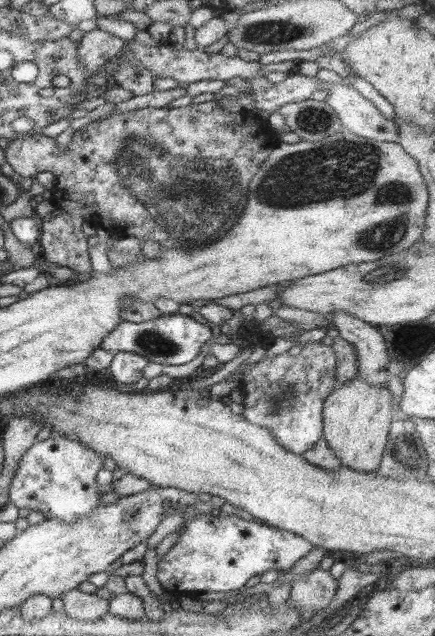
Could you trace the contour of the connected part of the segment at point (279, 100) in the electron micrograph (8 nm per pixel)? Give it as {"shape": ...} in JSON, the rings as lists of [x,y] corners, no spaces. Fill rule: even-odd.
{"shape":[[[297,71],[280,83],[272,83],[265,76],[258,76],[249,81],[256,98],[256,113],[261,111],[276,111],[287,103],[300,103],[310,99],[319,87],[316,76],[304,76]]]}

